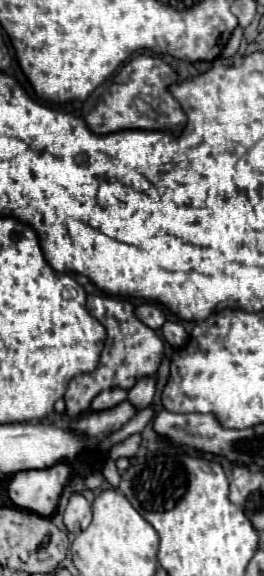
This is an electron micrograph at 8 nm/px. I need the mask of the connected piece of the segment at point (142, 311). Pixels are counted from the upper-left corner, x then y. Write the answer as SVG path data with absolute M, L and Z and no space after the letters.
M138 304L138 306L136 306L136 316L138 316L142 322L146 322L146 326L150 326L150 328L154 328L154 330L162 328L162 324L166 322L164 312L162 312L158 306L154 306L154 304Z

